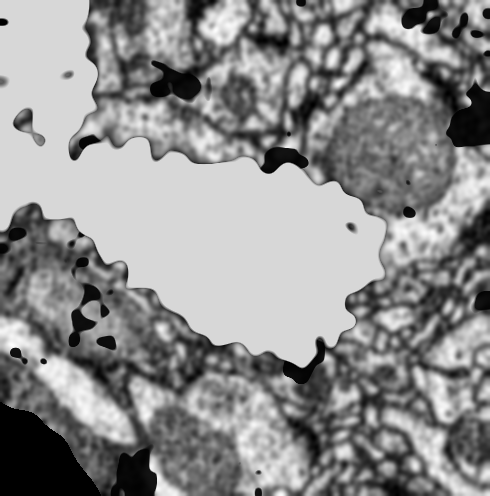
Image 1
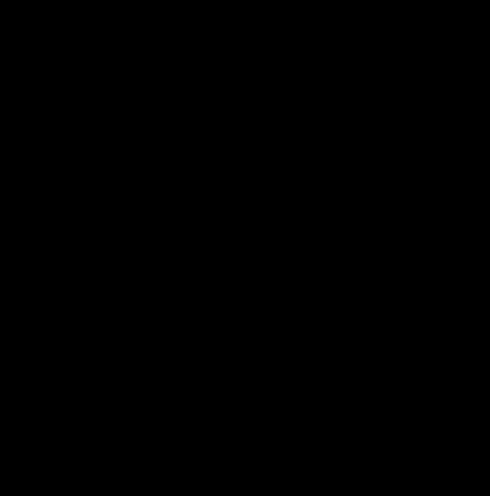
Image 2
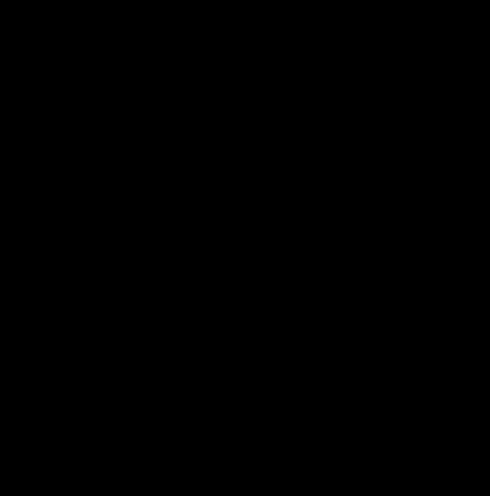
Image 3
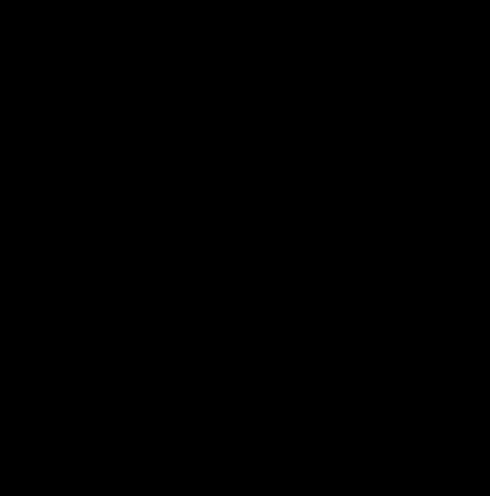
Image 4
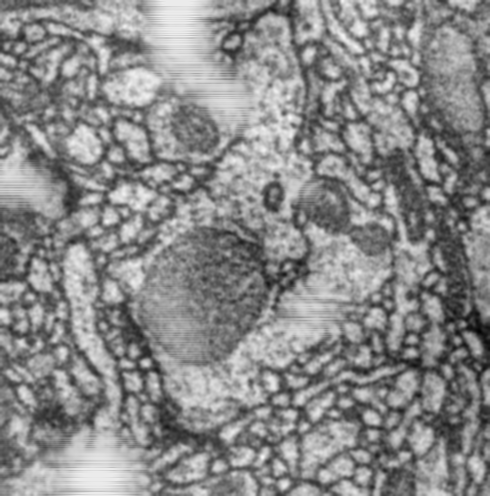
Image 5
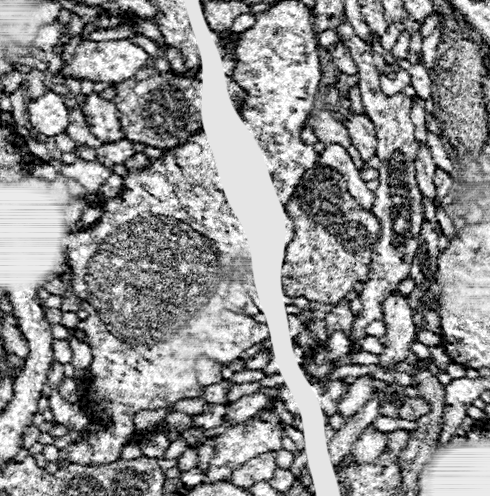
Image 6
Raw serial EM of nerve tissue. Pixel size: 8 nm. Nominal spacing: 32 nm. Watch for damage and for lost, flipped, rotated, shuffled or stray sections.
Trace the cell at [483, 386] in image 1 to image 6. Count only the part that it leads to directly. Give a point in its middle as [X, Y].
[283, 482]

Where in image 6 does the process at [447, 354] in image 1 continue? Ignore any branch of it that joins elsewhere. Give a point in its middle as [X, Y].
[238, 445]

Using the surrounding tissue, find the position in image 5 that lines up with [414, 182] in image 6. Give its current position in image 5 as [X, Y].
[420, 175]

